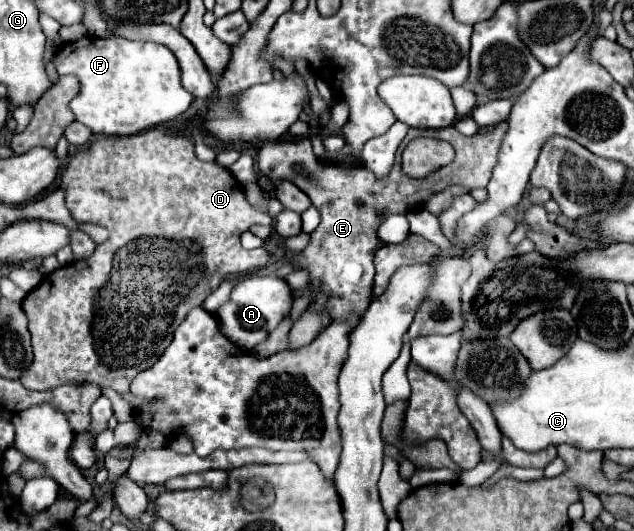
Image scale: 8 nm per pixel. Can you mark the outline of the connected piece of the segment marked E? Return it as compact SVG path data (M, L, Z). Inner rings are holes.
M502 121L498 123L498 127L494 127L494 131L490 131L490 135L474 135L474 137L464 137L460 135L454 127L446 127L446 129L436 129L436 131L428 131L428 129L408 129L408 135L402 143L402 147L412 141L414 137L418 135L424 135L424 137L436 137L436 139L444 139L448 141L450 145L454 145L456 149L456 159L452 161L452 165L446 165L438 171L434 171L432 175L424 177L424 179L408 179L406 175L402 175L400 171L400 151L396 153L396 161L394 161L394 167L390 169L390 173L386 177L376 177L368 167L364 165L358 165L358 167L348 167L348 169L342 169L340 165L336 163L326 163L322 165L322 161L314 155L312 151L312 143L308 143L308 139L298 139L298 141L270 141L270 143L264 143L260 153L258 153L258 169L272 177L272 179L286 179L286 181L292 181L300 191L304 191L312 205L320 211L320 225L316 227L316 231L310 233L310 243L308 247L298 253L294 257L294 265L308 271L310 275L310 281L304 289L298 289L294 291L294 297L302 297L302 295L312 295L312 303L310 305L318 305L322 307L324 313L330 315L332 321L344 321L350 323L350 327L358 327L358 323L362 321L362 315L366 313L370 301L372 301L372 285L374 285L374 253L384 245L380 239L378 239L378 227L380 223L390 217L390 215L406 215L408 211L412 209L418 209L422 207L422 203L426 203L434 193L440 193L444 191L446 187L450 185L460 185L460 187L466 187L466 189L474 189L474 187L486 187L488 181L490 181L490 175L492 175L492 169L494 165L498 163L498 151L500 151L500 145L502 145L502 139L508 131L508 121Z

